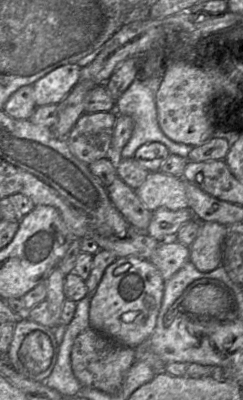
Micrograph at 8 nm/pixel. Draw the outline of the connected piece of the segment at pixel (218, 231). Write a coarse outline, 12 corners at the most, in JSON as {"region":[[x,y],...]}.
{"region":[[201,222],[189,246],[201,272],[222,264],[227,226]]}

